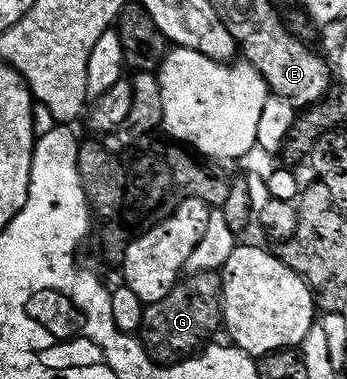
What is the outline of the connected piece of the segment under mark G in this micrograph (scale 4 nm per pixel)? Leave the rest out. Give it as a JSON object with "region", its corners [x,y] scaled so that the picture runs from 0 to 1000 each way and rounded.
{"region":[[[597,715],[568,726],[542,726],[510,747],[499,768],[467,794],[429,799],[415,815],[409,902],[418,916],[496,937],[527,916],[565,916],[597,908],[611,881],[640,863],[646,839],[646,739],[637,718]]]}

